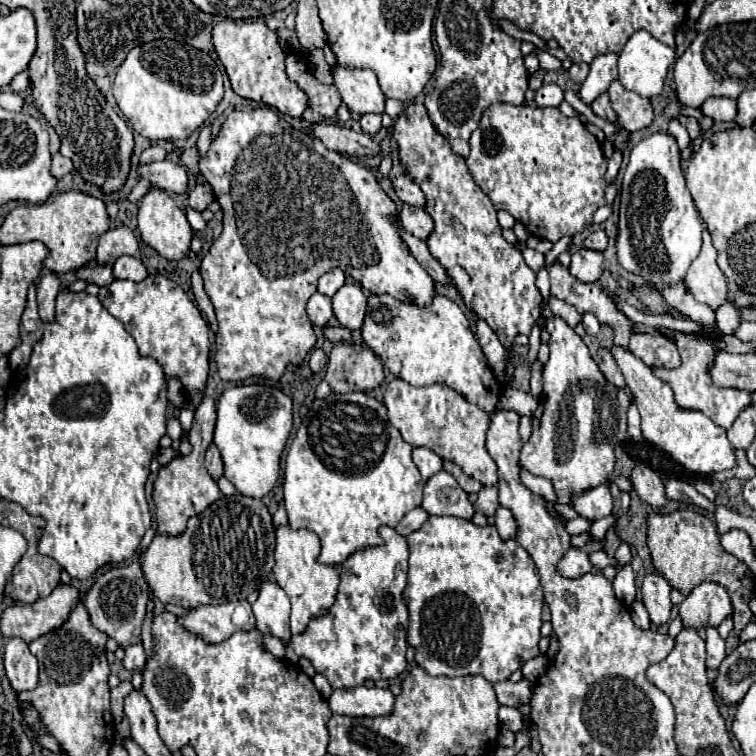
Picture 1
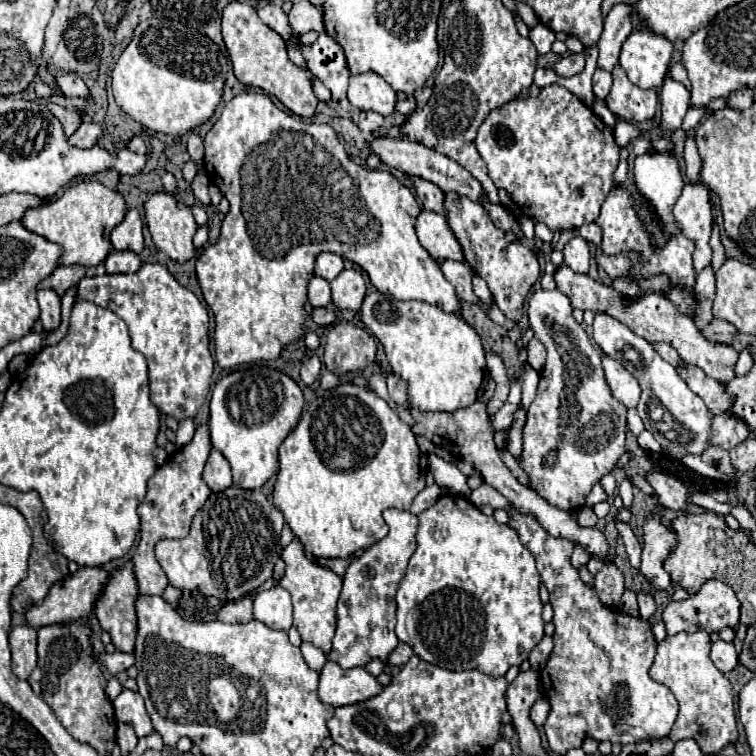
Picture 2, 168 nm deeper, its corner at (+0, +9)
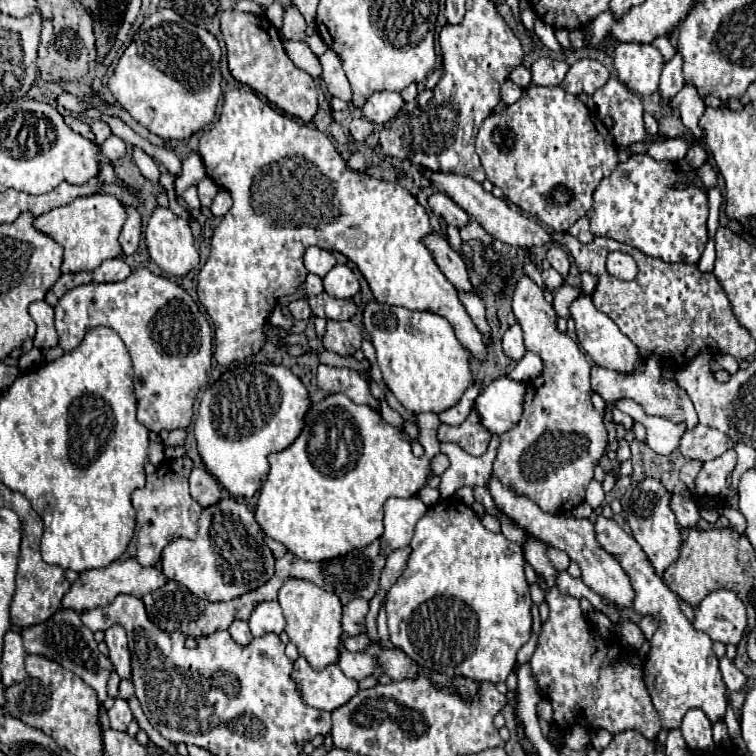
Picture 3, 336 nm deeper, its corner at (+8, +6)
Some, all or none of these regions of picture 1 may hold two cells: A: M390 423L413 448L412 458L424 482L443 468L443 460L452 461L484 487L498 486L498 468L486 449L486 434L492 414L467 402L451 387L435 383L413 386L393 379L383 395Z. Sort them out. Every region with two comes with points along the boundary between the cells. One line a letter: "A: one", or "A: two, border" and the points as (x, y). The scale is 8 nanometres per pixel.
A: two, border (414, 448), (416, 446), (430, 448), (444, 459)

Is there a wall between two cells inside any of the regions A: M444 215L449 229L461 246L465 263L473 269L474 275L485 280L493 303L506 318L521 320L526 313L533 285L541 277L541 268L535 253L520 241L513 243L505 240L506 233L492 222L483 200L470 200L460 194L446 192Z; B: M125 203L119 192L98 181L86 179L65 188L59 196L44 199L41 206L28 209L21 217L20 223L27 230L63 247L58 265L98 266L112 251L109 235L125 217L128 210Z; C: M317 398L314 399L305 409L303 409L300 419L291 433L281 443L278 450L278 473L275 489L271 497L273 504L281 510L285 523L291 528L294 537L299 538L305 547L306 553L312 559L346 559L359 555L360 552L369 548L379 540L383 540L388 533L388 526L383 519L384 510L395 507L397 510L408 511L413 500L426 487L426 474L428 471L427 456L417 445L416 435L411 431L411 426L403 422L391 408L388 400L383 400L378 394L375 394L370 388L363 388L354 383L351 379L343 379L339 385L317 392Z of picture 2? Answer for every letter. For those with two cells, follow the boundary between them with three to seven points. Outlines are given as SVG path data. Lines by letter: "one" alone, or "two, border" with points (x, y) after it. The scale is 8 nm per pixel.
A: one
B: one
C: one

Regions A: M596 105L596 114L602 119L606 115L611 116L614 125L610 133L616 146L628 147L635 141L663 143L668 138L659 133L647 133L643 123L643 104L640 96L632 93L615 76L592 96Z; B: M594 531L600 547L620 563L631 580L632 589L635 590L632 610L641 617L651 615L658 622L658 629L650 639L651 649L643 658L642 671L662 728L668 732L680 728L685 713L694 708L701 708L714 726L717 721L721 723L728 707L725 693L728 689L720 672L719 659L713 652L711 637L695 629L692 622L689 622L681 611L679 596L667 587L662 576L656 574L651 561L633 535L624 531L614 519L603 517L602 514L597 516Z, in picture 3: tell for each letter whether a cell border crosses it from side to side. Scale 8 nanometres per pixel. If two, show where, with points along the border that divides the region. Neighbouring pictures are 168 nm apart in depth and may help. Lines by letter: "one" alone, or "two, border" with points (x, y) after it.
A: one
B: one

